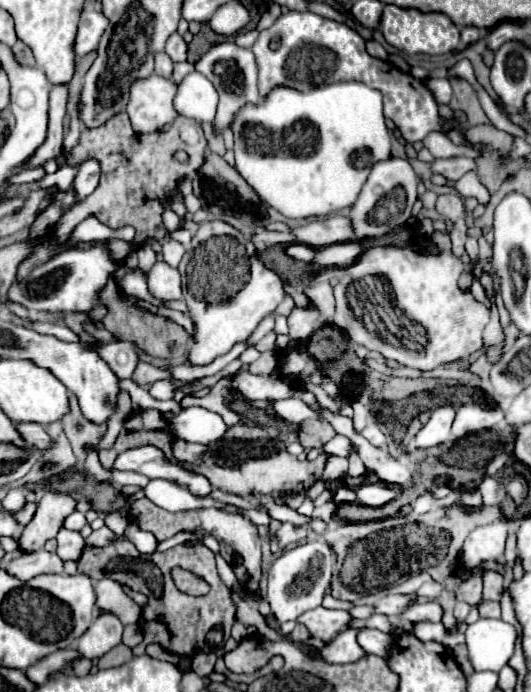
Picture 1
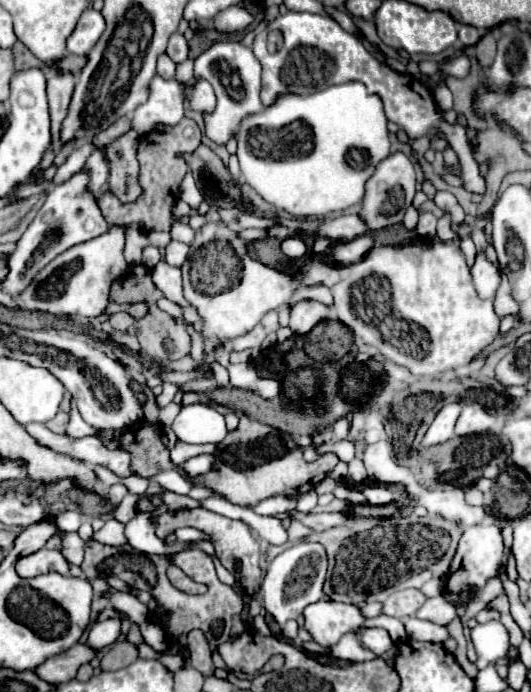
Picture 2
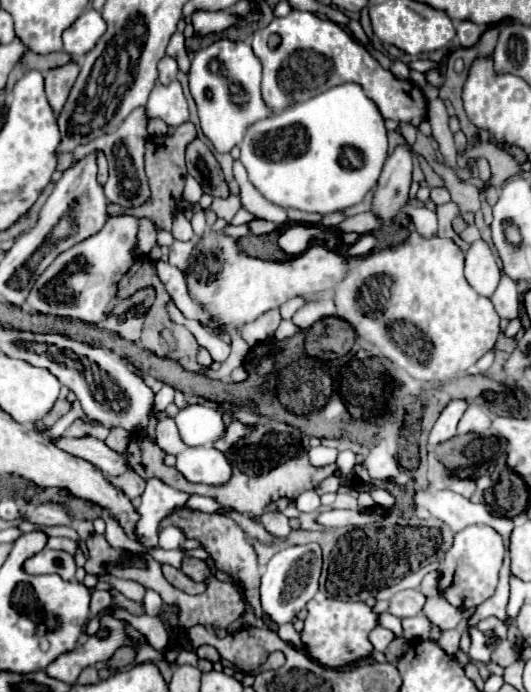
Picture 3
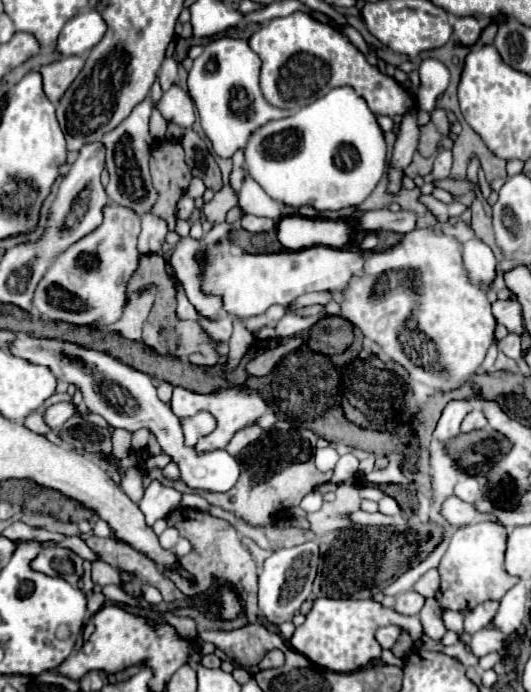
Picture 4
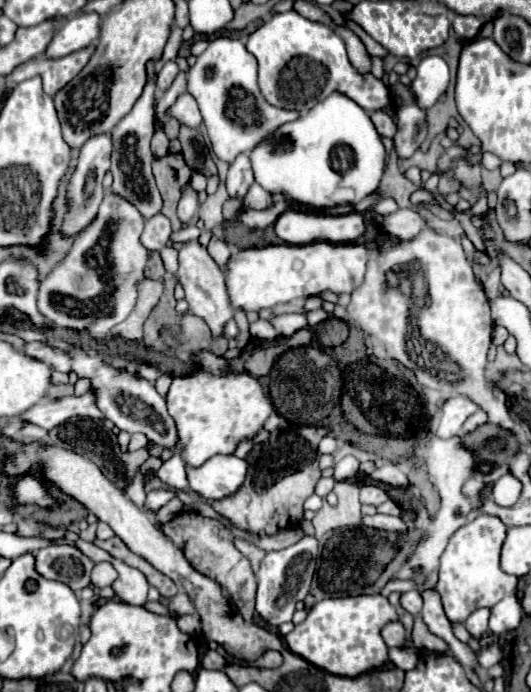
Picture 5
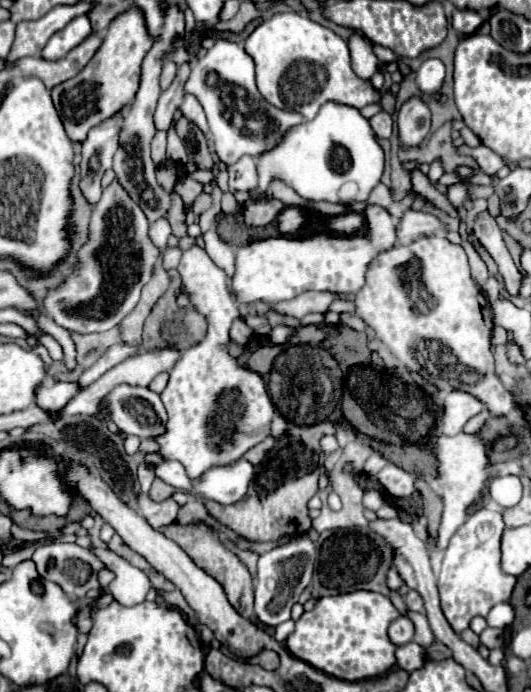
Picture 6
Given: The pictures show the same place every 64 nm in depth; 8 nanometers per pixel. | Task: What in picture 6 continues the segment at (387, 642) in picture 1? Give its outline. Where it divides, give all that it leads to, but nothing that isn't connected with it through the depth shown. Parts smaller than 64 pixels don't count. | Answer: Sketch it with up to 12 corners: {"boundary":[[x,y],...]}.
{"boundary":[[396,618],[388,638],[396,646],[412,642],[410,618]]}

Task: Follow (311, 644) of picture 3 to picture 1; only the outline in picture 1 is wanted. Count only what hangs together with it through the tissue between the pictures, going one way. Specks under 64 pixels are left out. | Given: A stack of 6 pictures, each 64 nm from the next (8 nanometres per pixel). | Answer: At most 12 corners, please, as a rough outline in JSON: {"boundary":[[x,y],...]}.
{"boundary":[[322,606],[296,622],[328,644],[352,618],[346,610]]}

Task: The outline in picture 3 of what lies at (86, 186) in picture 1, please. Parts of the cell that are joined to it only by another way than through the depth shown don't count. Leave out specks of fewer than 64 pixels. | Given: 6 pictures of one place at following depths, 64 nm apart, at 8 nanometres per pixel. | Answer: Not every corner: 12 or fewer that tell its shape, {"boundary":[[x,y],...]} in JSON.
{"boundary":[[102,152],[96,156],[98,184],[108,180],[108,162]]}

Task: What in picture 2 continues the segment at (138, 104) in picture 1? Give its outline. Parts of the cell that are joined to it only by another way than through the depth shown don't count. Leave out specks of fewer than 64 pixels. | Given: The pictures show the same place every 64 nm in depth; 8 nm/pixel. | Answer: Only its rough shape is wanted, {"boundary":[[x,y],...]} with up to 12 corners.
{"boundary":[[154,76],[144,104],[132,112],[142,136],[184,118],[182,86]]}

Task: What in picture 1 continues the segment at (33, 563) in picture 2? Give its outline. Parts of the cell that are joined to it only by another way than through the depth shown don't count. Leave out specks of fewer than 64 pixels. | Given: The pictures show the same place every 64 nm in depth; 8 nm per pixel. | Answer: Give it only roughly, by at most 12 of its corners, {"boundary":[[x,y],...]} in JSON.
{"boundary":[[36,550],[4,562],[22,582],[38,574],[62,574],[58,554]]}

